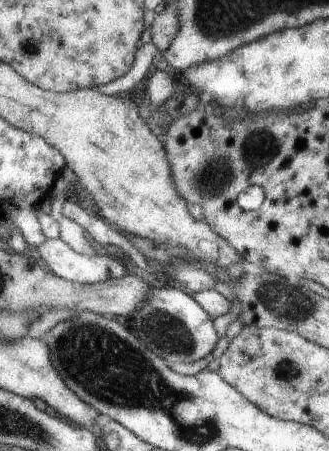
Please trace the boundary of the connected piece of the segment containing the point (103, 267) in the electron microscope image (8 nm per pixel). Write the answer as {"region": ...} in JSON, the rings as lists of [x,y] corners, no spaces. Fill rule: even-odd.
{"region":[[[47,238],[33,251],[42,258],[48,271],[80,284],[96,284],[129,273],[124,259],[81,255],[61,239]]]}

